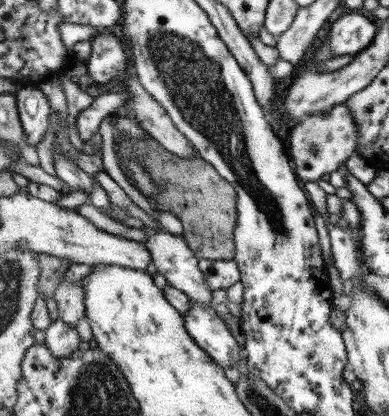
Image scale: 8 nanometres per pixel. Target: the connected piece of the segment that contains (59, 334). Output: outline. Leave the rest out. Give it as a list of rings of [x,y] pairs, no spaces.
[[[58,316],[53,324],[45,330],[45,345],[58,359],[64,359],[80,347],[80,335],[76,326],[66,323]]]

